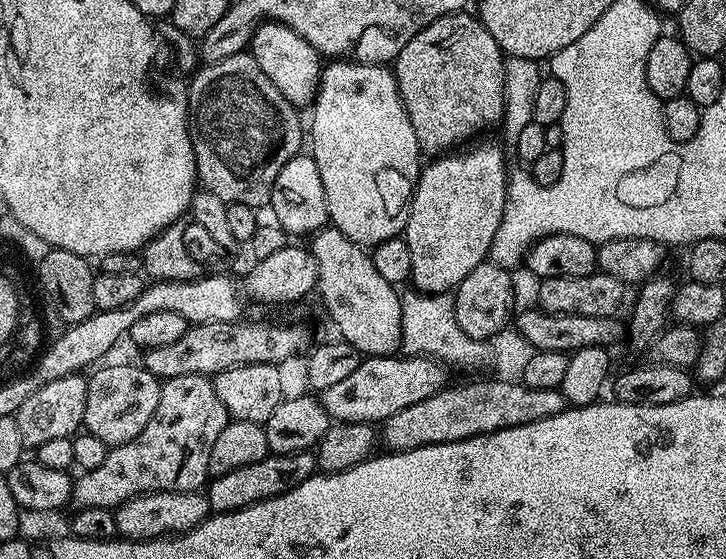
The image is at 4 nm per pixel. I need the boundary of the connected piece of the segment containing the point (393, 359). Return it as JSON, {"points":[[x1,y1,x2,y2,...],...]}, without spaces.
{"points":[[368,356,361,359,358,370,353,370,350,378,319,393,318,399,333,421,376,424,398,414,398,410,406,410,406,406,414,406,414,402,422,402,422,398,442,391,446,387,444,372,445,365,427,356]]}

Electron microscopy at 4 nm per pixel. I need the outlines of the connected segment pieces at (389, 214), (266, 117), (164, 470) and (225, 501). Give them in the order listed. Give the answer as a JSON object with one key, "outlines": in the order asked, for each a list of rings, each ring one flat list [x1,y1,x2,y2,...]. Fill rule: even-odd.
{"outlines":[[[340,58,329,64,332,65,329,68,327,65,320,73,320,88,310,108,310,155,318,166,318,174,322,174,331,227,342,230,342,234,355,244,375,246,400,236,408,224,414,185,420,178,422,149,414,134,414,126,410,126,410,118,396,85,396,73,391,67,362,64,352,58]],[[242,51,217,64,204,64,191,77,186,89,188,98,188,133,192,139,192,149,196,159,198,180,207,191,218,194,230,204,241,204,260,210,272,199,274,178,278,170,290,162,300,151,300,139,306,132,300,129,301,113,286,98,282,98,278,86,262,74,262,66,254,58]],[[182,374,182,378,170,378,160,385,158,410,154,418,146,422,146,430,129,444,109,447,106,462,89,472,81,471,72,485,71,503,76,508,115,509,135,496,147,496,154,492,199,492,209,483,210,449,218,434,228,425,230,417,222,398,214,390,211,379,198,374]],[[315,451,295,452,294,454,282,454,281,456,270,454,258,462,238,466,238,470,230,470,221,476,212,476,206,488,208,506,213,513,242,510,254,502,274,498,278,494,306,482,306,478,317,475,317,472]]]}

